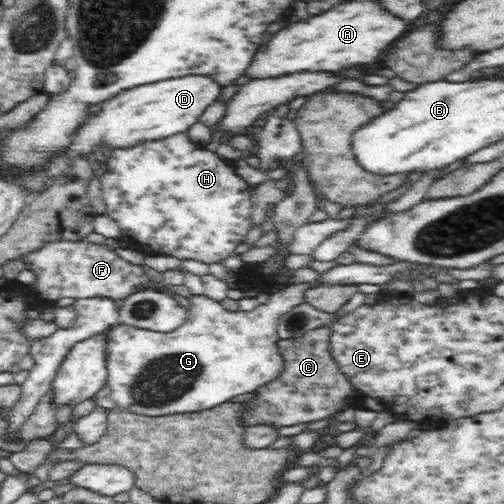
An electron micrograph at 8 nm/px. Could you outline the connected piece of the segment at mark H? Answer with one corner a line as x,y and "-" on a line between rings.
186,132
178,133
168,138
160,140
146,140
130,146
130,148
112,148
106,172
99,178
101,182
101,197
106,204
106,213
118,223
121,233
126,238
132,238
130,244
134,249
140,248
140,252
158,252
158,255
168,255
180,260
200,260
204,264
216,264
222,260
226,260
228,256
234,254
236,246
244,240
244,236
248,234
248,230
252,228
252,200
250,199
250,191
253,186
248,185
242,178
236,175
235,168
228,166
224,162
224,158
216,152
204,149
200,143
192,142

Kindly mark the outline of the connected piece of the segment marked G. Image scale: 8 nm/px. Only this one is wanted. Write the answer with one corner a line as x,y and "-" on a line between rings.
307,284
288,285
276,290
275,293
262,299
260,304
252,311
226,310
226,306
222,306
222,302
214,301
205,295
192,295
191,307
189,308
189,318
182,326
178,326
176,330
169,333
159,333
146,329
139,329
130,325
118,324
109,332
109,357
107,358
108,378
105,387
93,396
95,404
98,407
113,409
114,407
122,407
135,412
139,415
147,417
161,417
166,415
177,415
184,413
197,413
203,410
213,409
215,406
222,405
234,396
240,394
248,394
249,392
256,392
261,386
268,385
276,382
279,376
285,369
284,359
282,358
281,351
278,348
279,338
277,333
277,324
280,322
280,316
290,312
294,306
304,303
303,292
306,290

